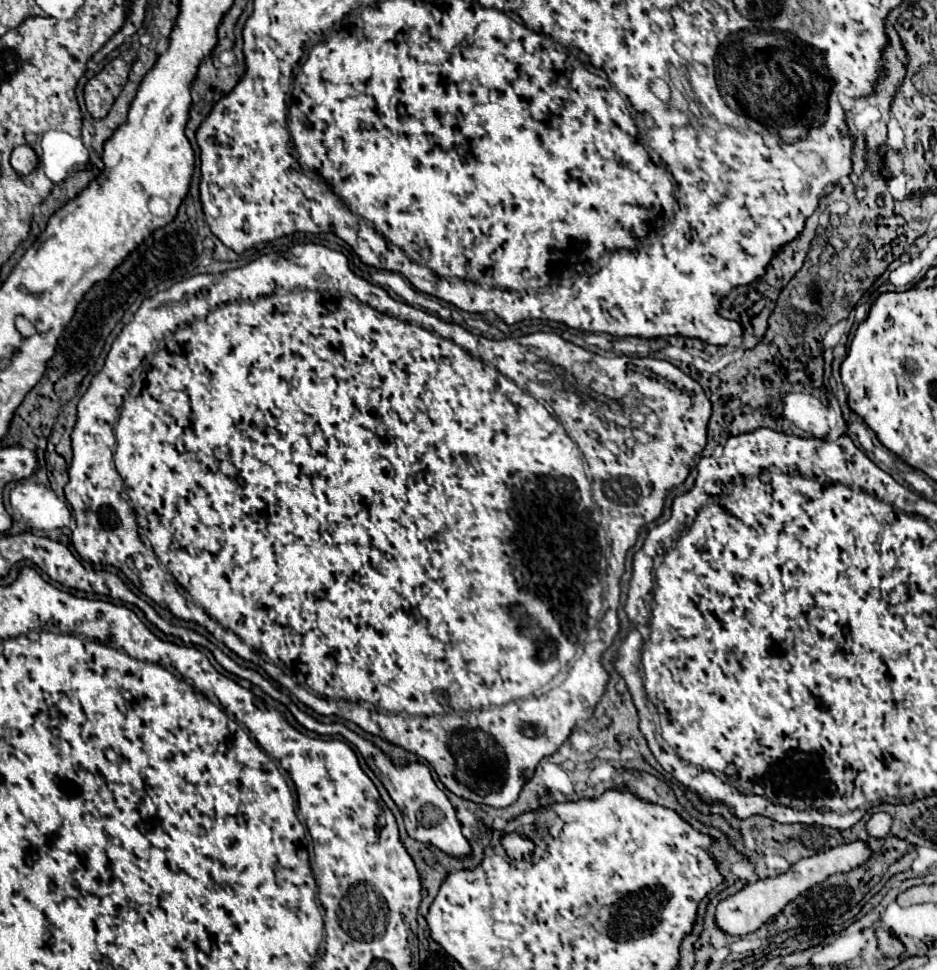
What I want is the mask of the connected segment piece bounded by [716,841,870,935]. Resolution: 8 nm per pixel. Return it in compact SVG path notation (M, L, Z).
M852 841L848 845L840 845L840 847L828 849L824 853L806 857L804 861L798 861L794 867L790 867L790 871L786 871L778 877L770 877L770 879L764 879L764 881L750 883L742 891L738 891L736 895L722 899L716 907L716 927L720 931L724 931L726 935L752 933L752 931L760 929L778 911L782 911L786 903L796 899L800 893L808 891L812 885L826 881L826 877L830 877L834 873L848 873L850 869L862 865L868 857L870 857L870 849L862 841Z

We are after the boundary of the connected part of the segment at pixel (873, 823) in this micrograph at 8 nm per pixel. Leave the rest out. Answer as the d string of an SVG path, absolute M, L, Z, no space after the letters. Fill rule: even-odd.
M874 813L870 817L870 821L866 823L866 831L868 831L870 837L884 839L890 833L890 825L892 825L892 817L890 815L886 815L886 813Z

